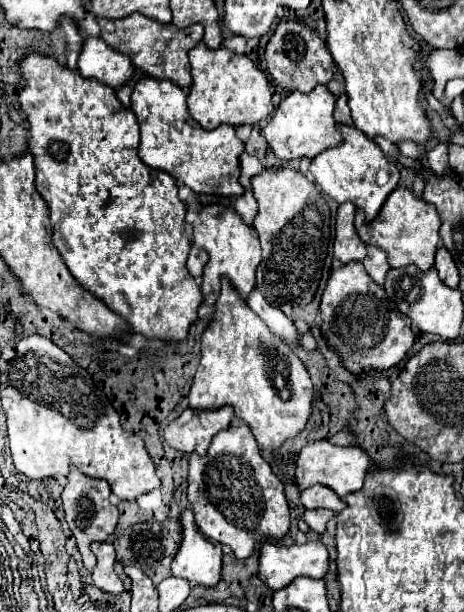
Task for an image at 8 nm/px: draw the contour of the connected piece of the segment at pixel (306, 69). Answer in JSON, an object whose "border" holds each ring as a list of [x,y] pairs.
{"border":[[[280,21],[276,31],[272,33],[266,51],[264,51],[266,67],[272,79],[286,91],[302,91],[308,93],[316,85],[328,85],[334,79],[334,59],[324,45],[324,41],[318,37],[314,29],[310,29],[304,23],[298,21]]]}

